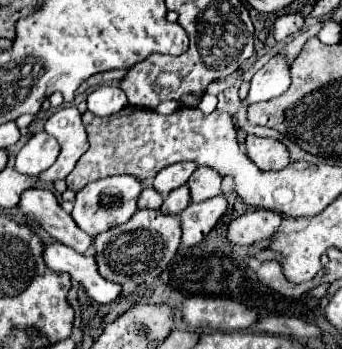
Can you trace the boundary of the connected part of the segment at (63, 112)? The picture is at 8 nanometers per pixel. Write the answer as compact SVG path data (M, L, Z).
M75 106L61 108L45 122L45 132L57 138L57 142L61 144L61 152L57 156L57 162L39 176L35 176L35 180L37 182L63 180L75 168L77 160L87 148L87 134L81 124L81 112Z

